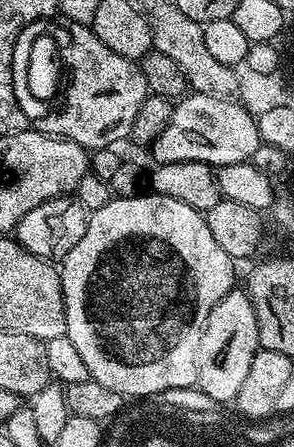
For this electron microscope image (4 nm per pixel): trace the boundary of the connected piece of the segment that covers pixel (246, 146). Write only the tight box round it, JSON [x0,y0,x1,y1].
[151,92,262,168]

